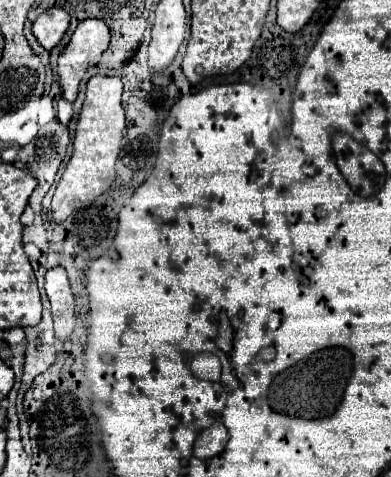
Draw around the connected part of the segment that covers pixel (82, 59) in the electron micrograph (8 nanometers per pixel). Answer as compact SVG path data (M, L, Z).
M84 19L78 23L70 43L58 57L58 83L66 101L78 95L78 83L90 67L92 51L104 51L110 43L110 31L100 19Z

